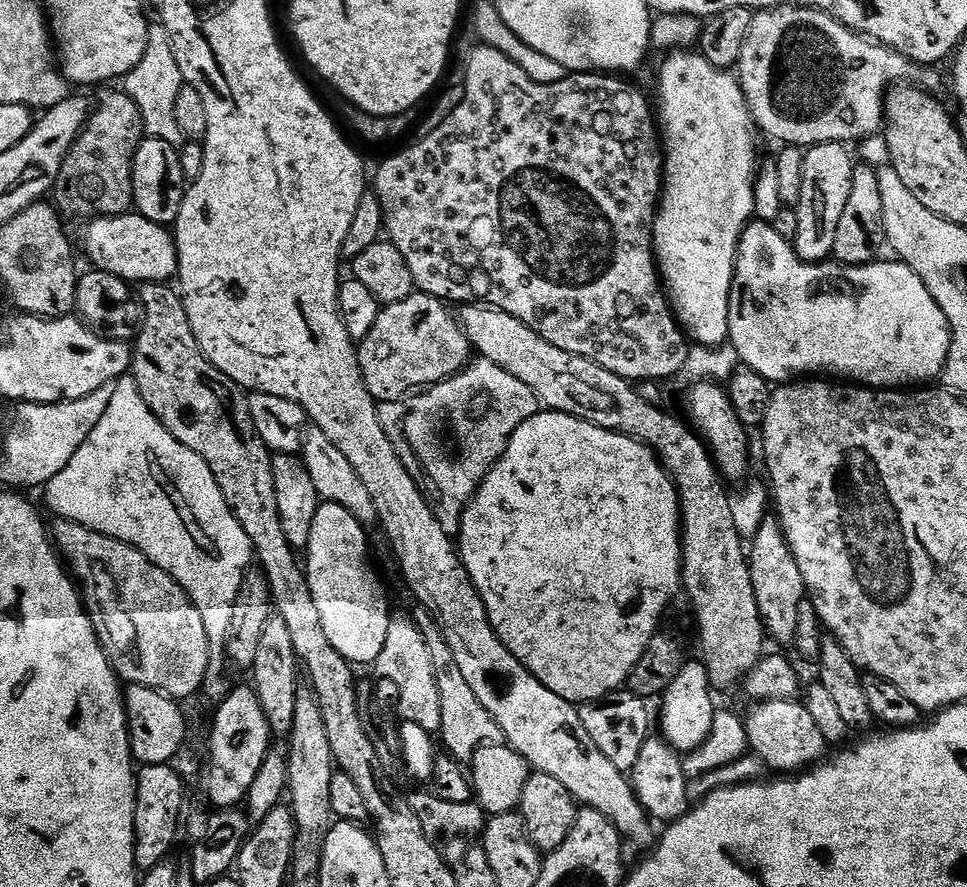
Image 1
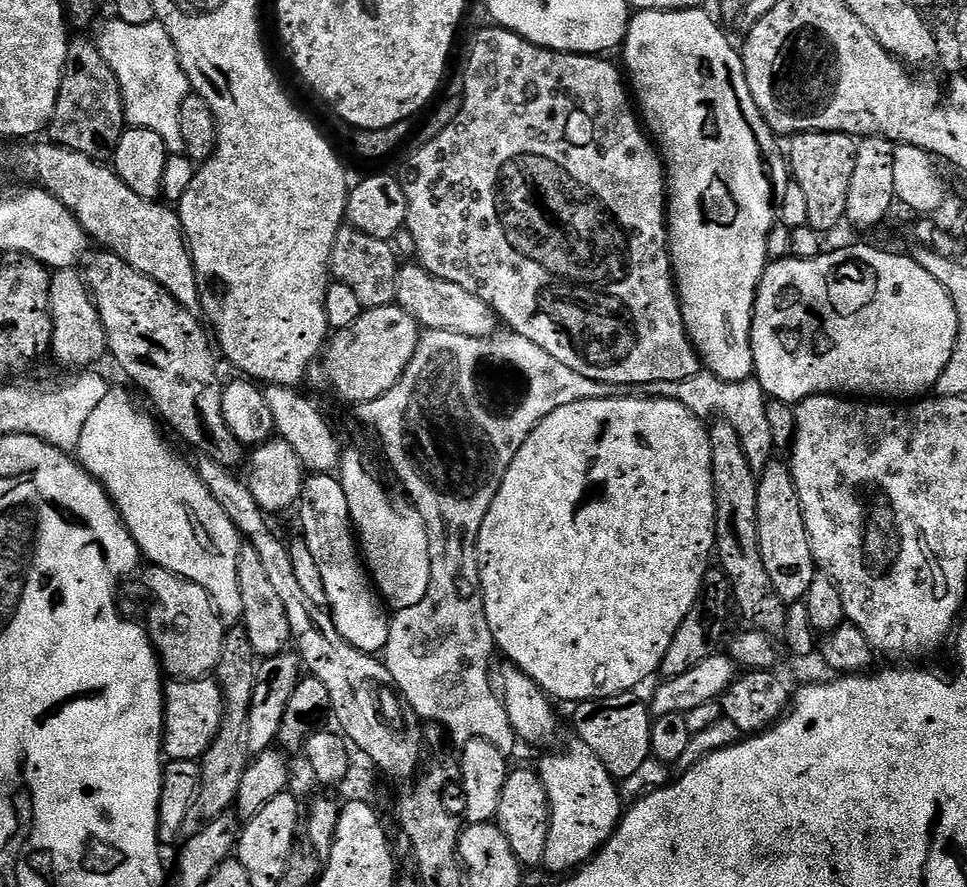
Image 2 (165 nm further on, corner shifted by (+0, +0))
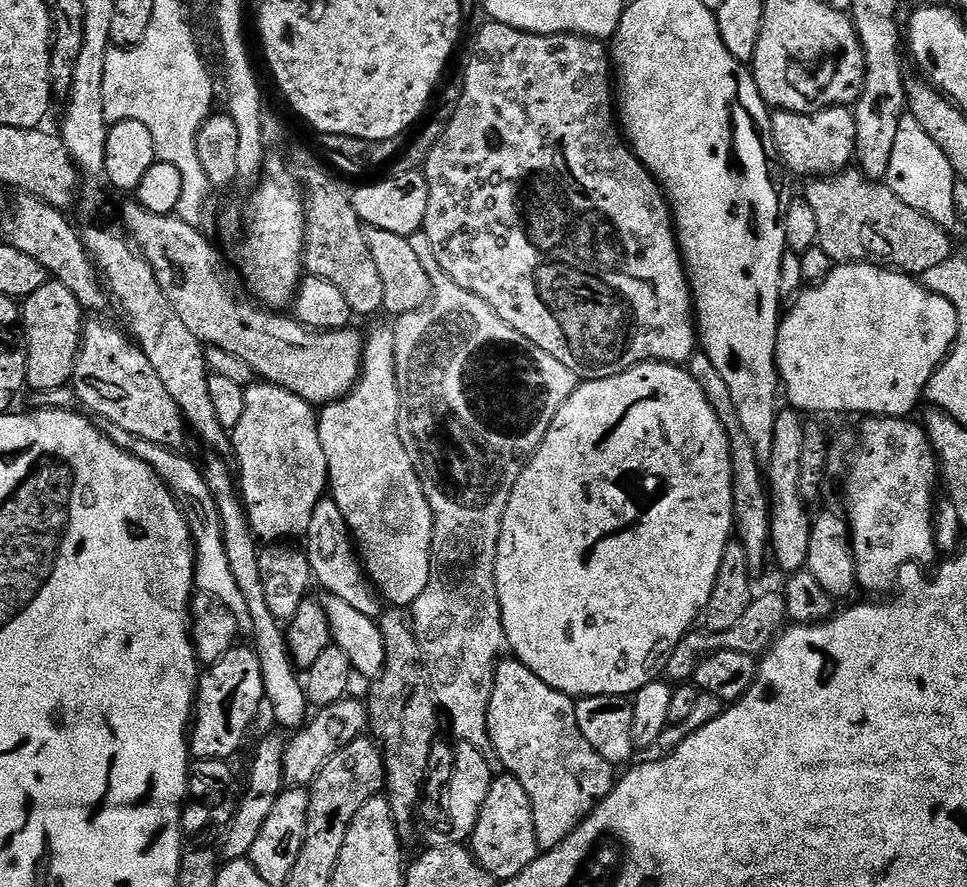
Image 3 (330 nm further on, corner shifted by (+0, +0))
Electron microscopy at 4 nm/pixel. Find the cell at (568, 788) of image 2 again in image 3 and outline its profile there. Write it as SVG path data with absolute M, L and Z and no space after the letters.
M504 658L496 665L496 673L494 674L494 690L490 694L490 706L488 707L488 733L490 734L490 742L494 746L494 750L500 759L500 768L505 773L511 774L518 778L518 782L522 782L522 790L526 790L526 794L530 794L530 802L534 810L534 830L538 834L538 846L542 850L549 848L557 848L563 840L578 827L578 825L586 819L592 811L595 810L600 801L612 793L614 783L613 765L606 763L598 753L594 750L594 746L590 746L590 742L586 742L586 738L582 738L582 730L578 730L578 718L576 717L576 700L573 697L562 694L558 690L554 690L550 686L546 686L546 682L542 682L542 678L538 678L538 674L534 674L534 670L530 670L515 658Z

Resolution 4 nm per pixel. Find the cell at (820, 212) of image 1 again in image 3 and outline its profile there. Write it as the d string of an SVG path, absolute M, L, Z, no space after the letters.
M848 106L823 108L821 112L771 113L772 137L780 162L789 173L807 178L827 178L843 172L856 158L856 117Z

